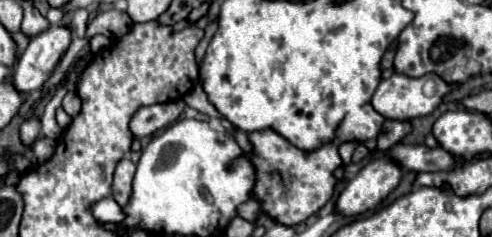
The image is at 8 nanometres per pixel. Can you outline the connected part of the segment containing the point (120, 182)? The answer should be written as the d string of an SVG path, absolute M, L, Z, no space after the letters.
M128 157L118 161L114 171L114 181L112 181L112 197L118 201L118 205L124 205L124 201L128 201L128 193L132 193L134 171L136 165Z

